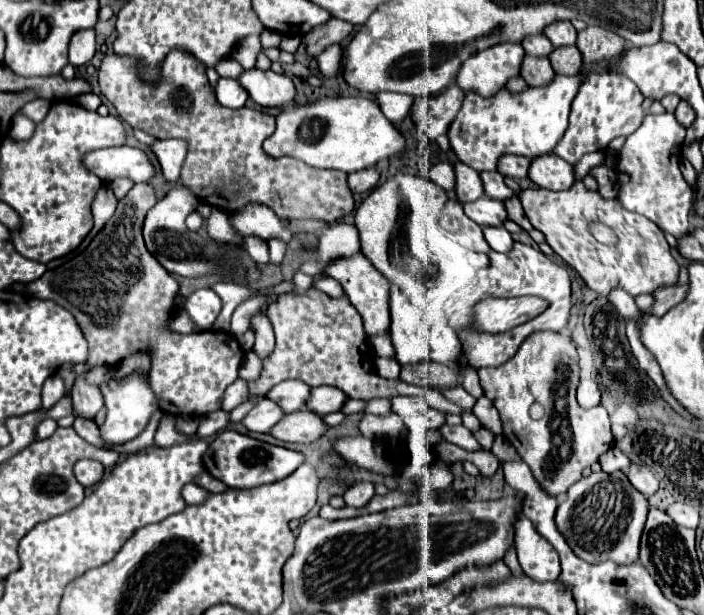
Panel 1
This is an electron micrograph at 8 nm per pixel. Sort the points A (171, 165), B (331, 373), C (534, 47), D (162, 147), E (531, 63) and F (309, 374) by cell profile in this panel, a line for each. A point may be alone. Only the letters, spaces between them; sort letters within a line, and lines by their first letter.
A D
B F
C
E

